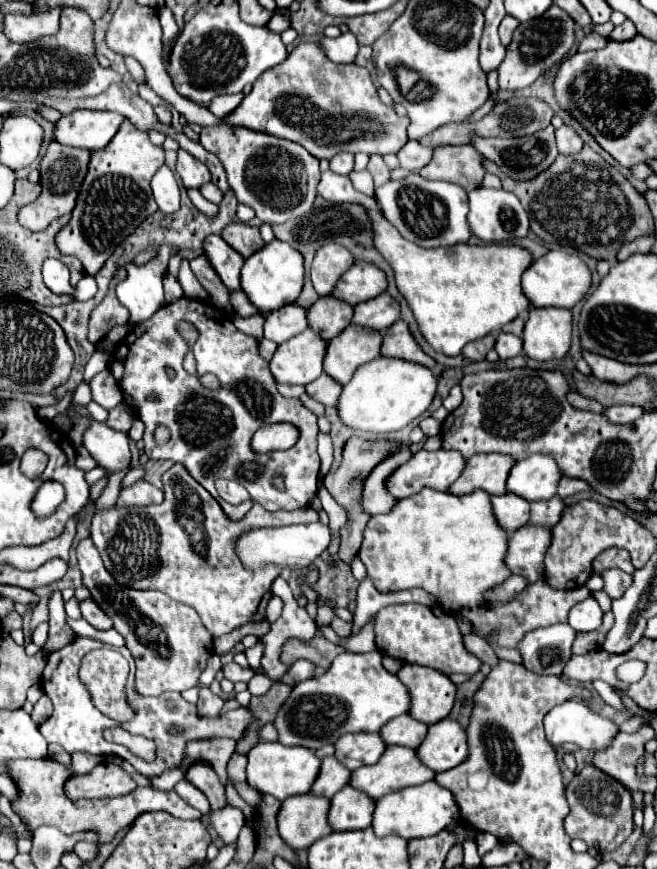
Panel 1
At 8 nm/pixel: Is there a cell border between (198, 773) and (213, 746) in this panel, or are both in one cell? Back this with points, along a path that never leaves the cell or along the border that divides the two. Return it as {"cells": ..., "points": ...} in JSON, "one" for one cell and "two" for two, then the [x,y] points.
{"cells":"two","points":[[185,773],[195,762],[205,761],[212,765],[212,767],[216,770],[216,773],[219,775],[220,781],[226,786]]}

